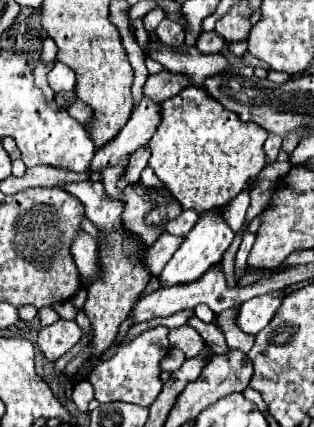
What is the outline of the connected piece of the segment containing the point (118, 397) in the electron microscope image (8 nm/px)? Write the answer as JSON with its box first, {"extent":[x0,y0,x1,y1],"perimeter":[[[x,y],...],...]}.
{"extent":[88,327,170,407],"perimeter":[[[154,327],[148,331],[142,331],[138,337],[122,345],[114,357],[98,363],[90,375],[88,381],[94,387],[94,397],[100,403],[110,401],[124,401],[134,403],[140,407],[150,407],[158,393],[162,391],[162,379],[160,379],[160,361],[170,351],[168,343],[168,327]]]}

